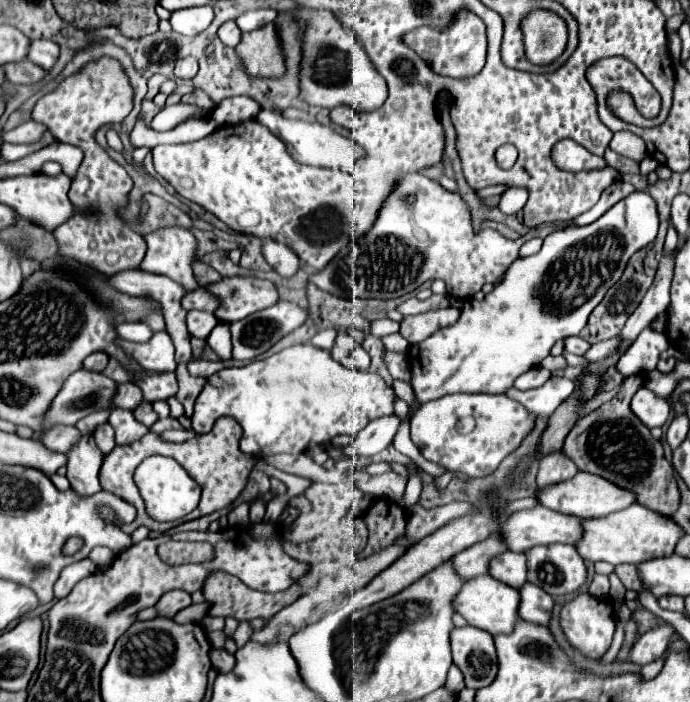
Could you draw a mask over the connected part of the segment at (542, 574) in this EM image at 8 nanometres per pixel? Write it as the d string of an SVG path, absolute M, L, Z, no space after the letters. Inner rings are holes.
M571 544L535 546L525 556L527 580L551 596L573 594L587 580L585 562Z

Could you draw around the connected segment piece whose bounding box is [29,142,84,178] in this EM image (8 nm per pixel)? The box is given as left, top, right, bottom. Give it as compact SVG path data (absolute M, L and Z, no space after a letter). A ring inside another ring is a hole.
M49 144L37 152L33 152L33 164L29 166L43 166L43 162L53 160L62 166L62 172L73 178L83 160L83 152L75 146L67 146L67 144Z

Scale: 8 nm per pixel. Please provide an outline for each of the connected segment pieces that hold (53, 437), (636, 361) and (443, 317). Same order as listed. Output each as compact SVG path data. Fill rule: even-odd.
M55 426L53 430L49 430L45 434L43 444L49 450L67 454L79 442L79 436L81 436L81 432L77 428L73 428L73 426Z
M645 328L631 348L619 358L617 372L621 376L631 376L635 372L651 372L657 366L661 352L669 348L669 340L665 334L657 334L651 328Z
M443 308L443 310L431 310L417 316L405 316L401 322L401 336L407 338L411 344L419 344L431 334L435 334L441 328L447 328L459 320L461 310L459 308Z

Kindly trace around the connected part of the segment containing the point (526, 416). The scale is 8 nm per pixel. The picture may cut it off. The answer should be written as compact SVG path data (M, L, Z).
M395 380L393 390L397 398L405 400L409 408L413 408L411 416L411 438L421 450L423 458L429 462L437 462L447 466L451 472L463 472L467 476L487 476L491 474L499 462L519 448L523 438L533 430L535 418L523 404L507 398L505 394L447 394L437 400L429 400L427 404L415 404L415 392L407 382Z

